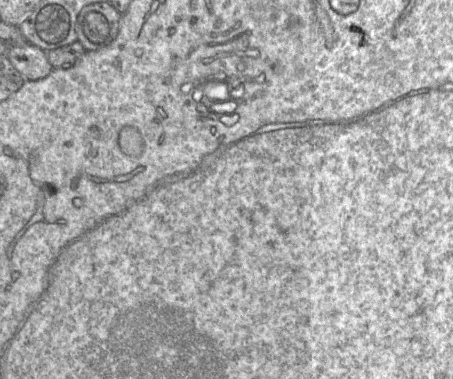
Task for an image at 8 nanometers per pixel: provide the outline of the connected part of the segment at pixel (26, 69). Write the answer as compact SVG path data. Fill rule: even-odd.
M30 43L9 46L6 56L25 80L45 78L53 70L46 52Z

